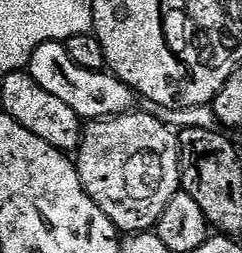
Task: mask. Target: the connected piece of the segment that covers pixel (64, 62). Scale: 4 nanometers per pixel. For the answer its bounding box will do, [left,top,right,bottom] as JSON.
[28,42,136,121]

